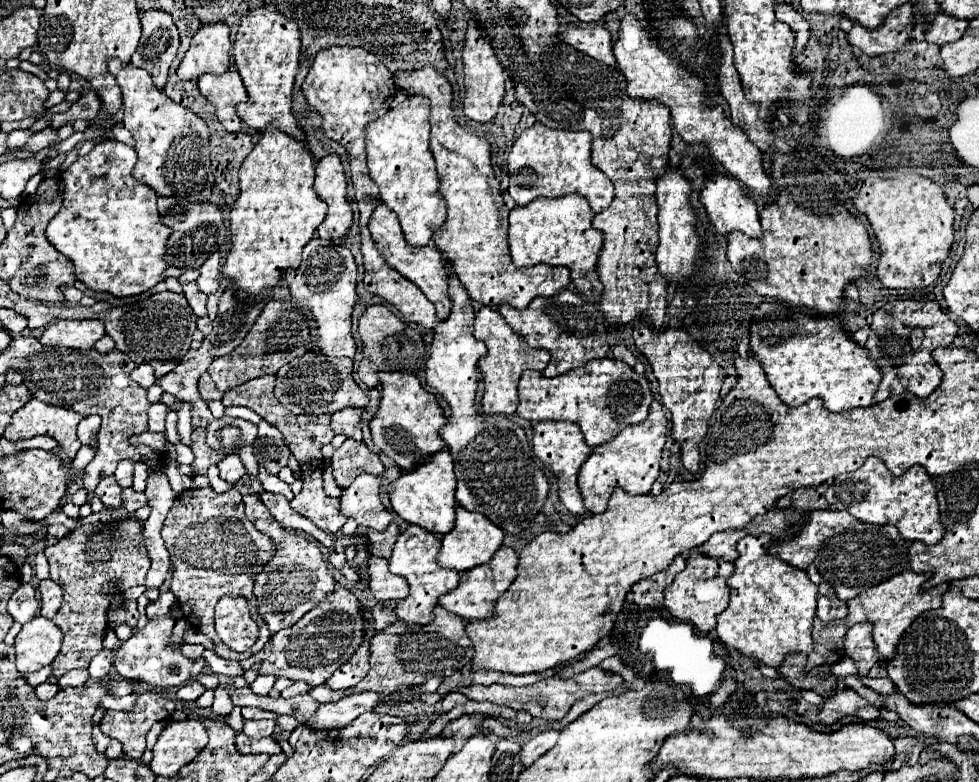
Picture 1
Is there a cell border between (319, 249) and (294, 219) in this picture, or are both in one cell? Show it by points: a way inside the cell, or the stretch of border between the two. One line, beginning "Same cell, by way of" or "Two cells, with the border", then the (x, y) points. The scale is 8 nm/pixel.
Two cells, with the border (282, 282), (284, 272), (287, 272), (288, 268), (298, 268), (300, 266), (303, 249), (314, 237)

